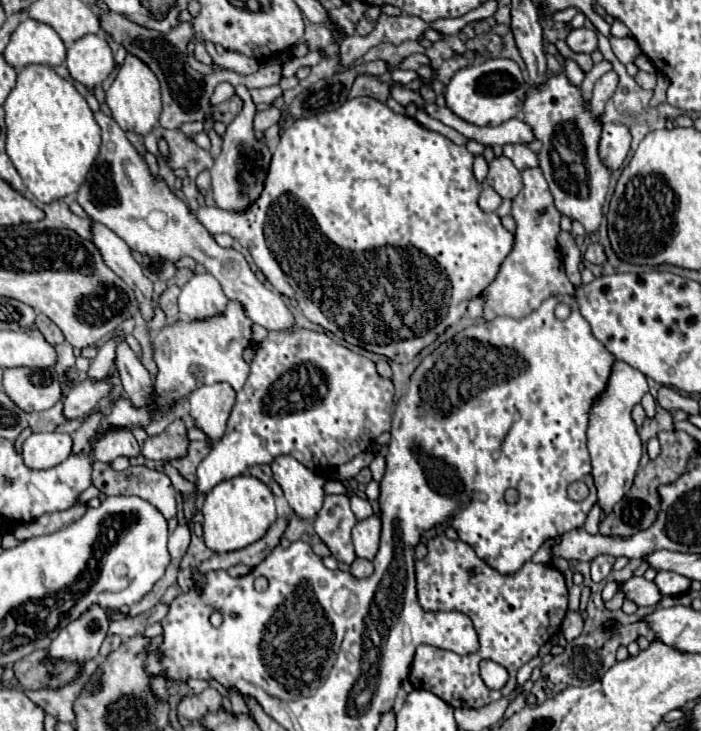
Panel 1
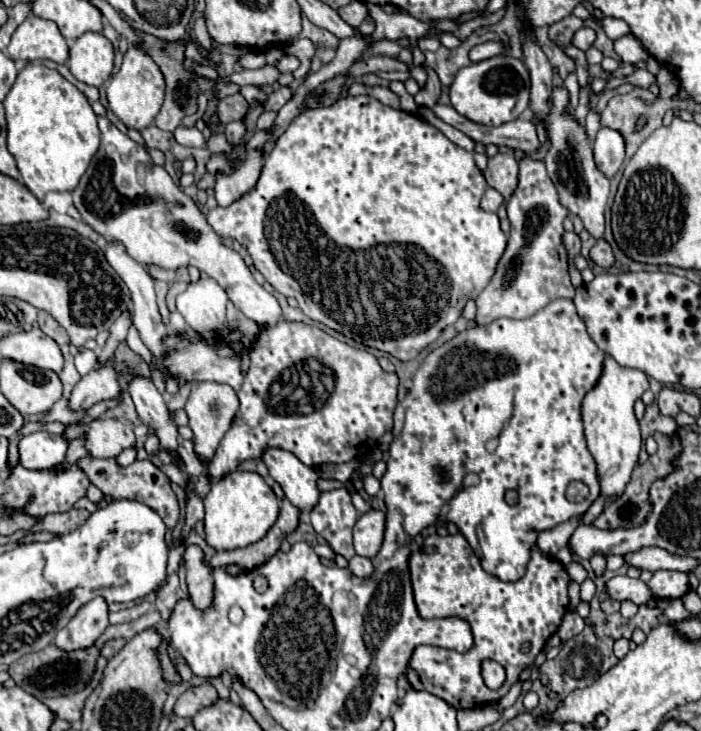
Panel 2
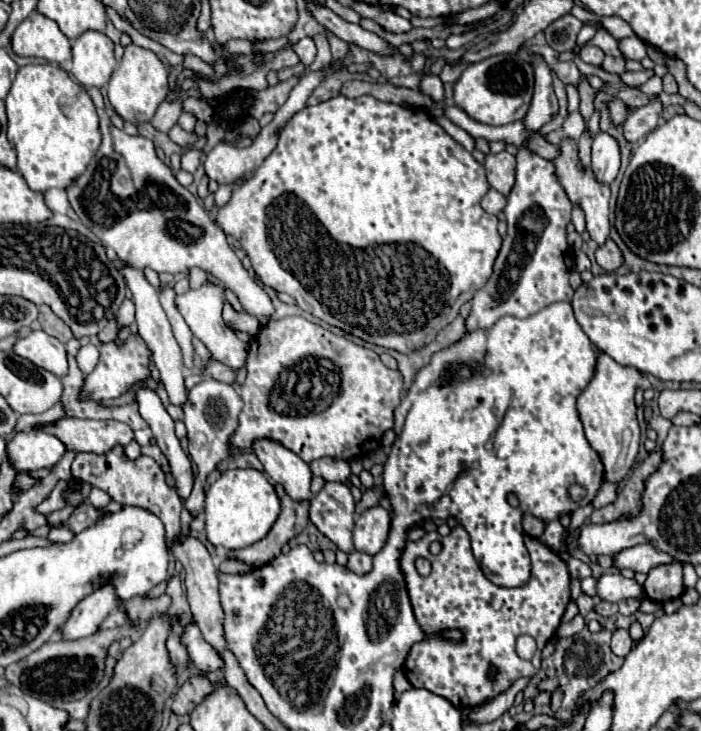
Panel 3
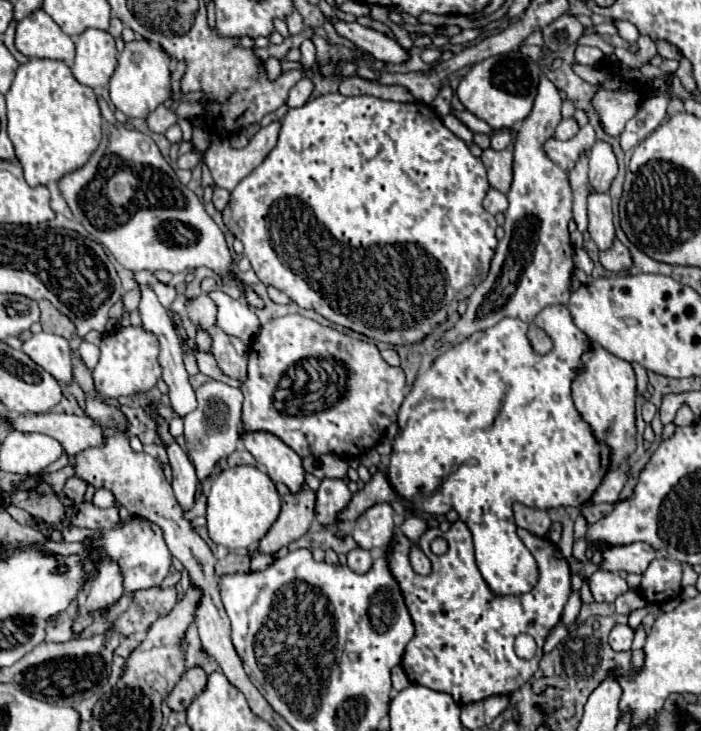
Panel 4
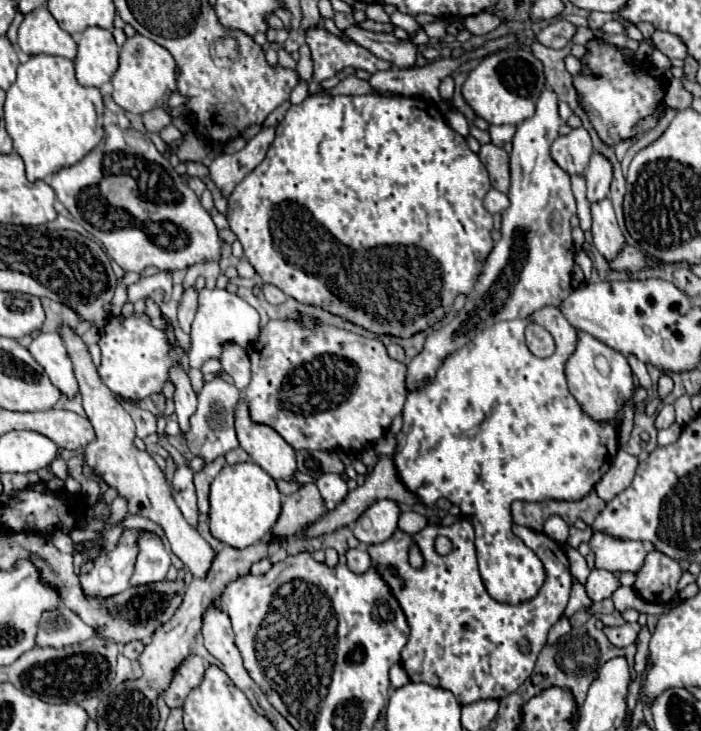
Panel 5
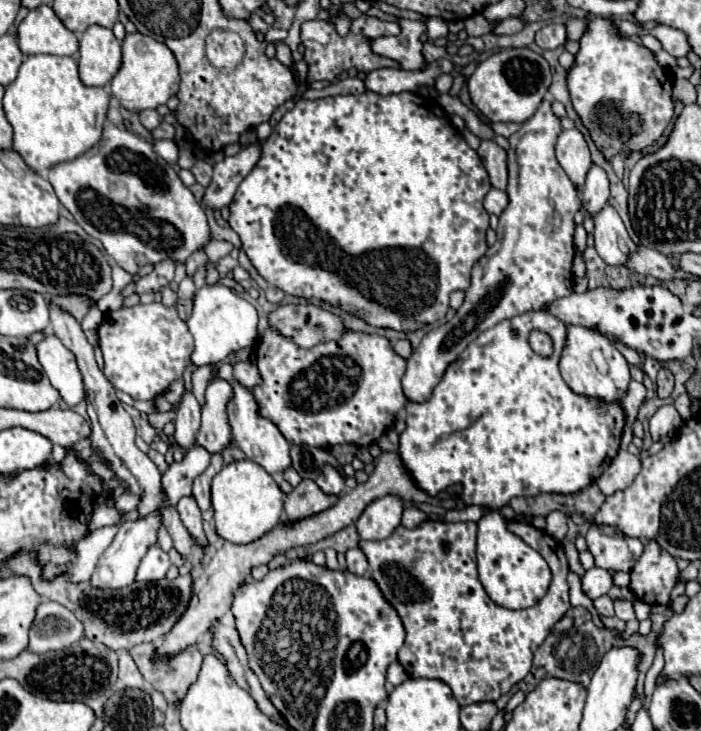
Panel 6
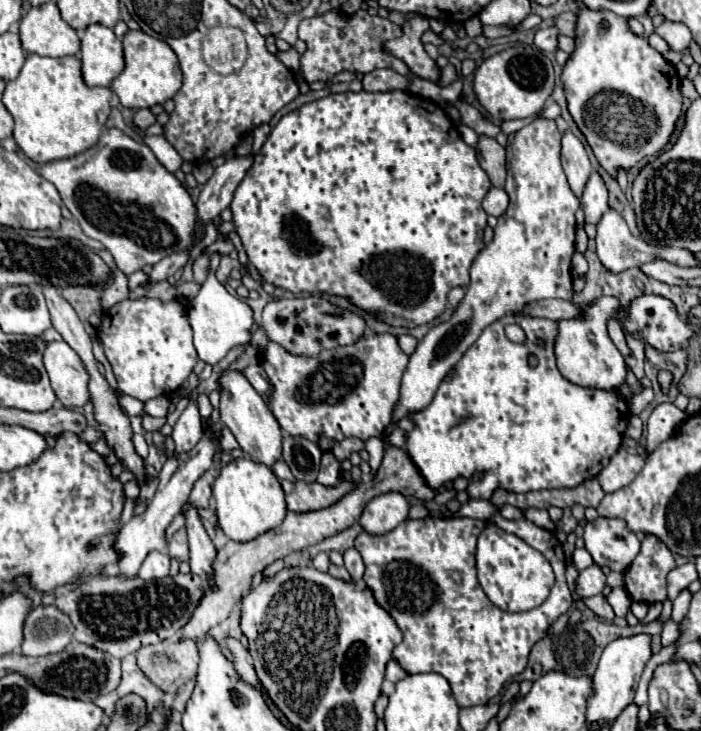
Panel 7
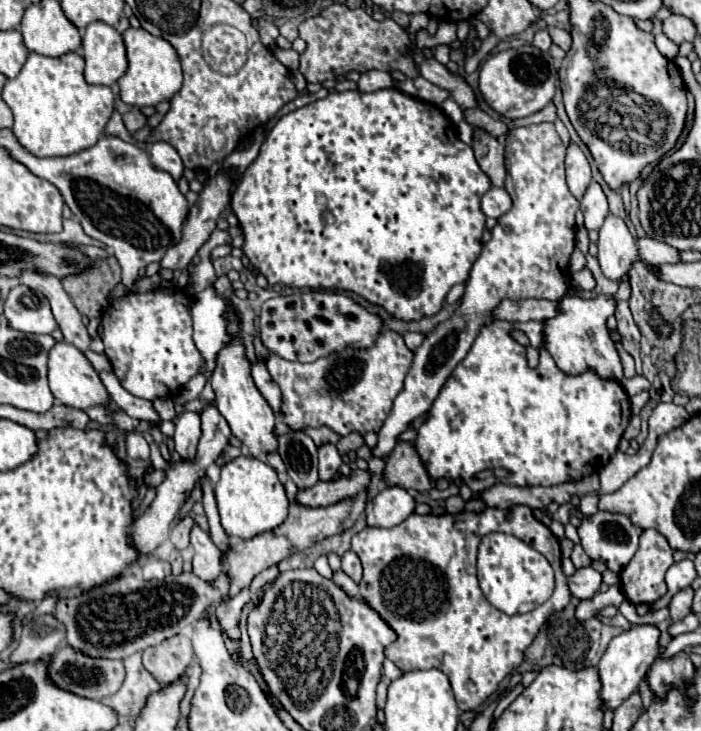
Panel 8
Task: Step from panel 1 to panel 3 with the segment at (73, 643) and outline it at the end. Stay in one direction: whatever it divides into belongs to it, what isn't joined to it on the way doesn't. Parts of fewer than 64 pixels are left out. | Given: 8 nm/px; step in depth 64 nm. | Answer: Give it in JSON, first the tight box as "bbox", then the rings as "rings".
{"bbox":[62,582,120,640],"rings":[[[104,582],[104,586],[98,586],[88,598],[82,598],[76,608],[72,610],[70,618],[66,620],[62,628],[64,640],[78,640],[90,634],[98,632],[98,624],[106,620],[106,616],[120,604],[120,598],[116,598],[116,590]]]}

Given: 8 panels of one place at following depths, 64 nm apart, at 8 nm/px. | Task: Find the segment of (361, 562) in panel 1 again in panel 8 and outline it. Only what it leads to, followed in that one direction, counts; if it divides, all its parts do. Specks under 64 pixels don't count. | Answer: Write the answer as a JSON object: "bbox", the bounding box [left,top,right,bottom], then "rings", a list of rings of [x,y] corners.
{"bbox":[342,550,362,584],"rings":[[[348,550],[348,552],[342,556],[342,572],[348,574],[356,584],[358,584],[360,578],[362,578],[362,564],[360,564],[360,558],[358,558],[352,550]]]}

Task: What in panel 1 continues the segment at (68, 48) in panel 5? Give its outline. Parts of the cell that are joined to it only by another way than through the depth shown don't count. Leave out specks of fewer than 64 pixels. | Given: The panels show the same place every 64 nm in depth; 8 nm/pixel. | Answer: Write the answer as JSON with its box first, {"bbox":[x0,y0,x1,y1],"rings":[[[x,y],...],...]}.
{"bbox":[4,18,66,68],"rings":[[[26,18],[14,30],[4,50],[4,58],[14,68],[22,68],[28,64],[60,66],[66,60],[66,48],[52,26]]]}

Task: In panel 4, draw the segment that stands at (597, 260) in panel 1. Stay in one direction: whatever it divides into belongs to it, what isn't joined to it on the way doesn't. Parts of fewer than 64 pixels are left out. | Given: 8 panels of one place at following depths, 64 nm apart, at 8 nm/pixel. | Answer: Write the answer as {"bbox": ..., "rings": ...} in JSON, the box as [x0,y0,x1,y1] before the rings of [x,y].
{"bbox":[600,240,632,272],"rings":[[[616,240],[610,250],[600,252],[600,262],[610,272],[622,272],[632,266],[632,256],[630,250],[620,240]]]}

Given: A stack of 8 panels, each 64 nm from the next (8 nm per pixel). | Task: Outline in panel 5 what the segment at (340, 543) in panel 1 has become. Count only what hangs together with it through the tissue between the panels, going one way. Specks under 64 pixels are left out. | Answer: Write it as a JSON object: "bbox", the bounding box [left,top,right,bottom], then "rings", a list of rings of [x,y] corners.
{"bbox":[316,474,348,510],"rings":[[[322,474],[316,480],[316,486],[318,486],[322,498],[326,500],[328,510],[332,510],[348,494],[348,486],[346,486],[346,482],[342,480],[340,474]]]}

